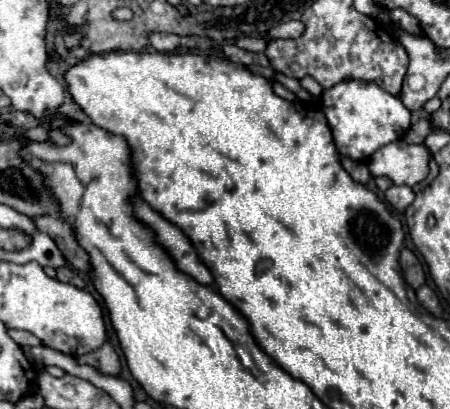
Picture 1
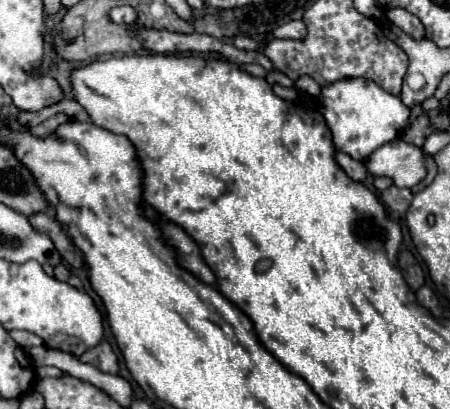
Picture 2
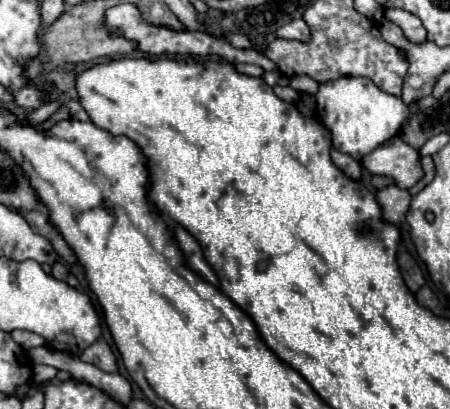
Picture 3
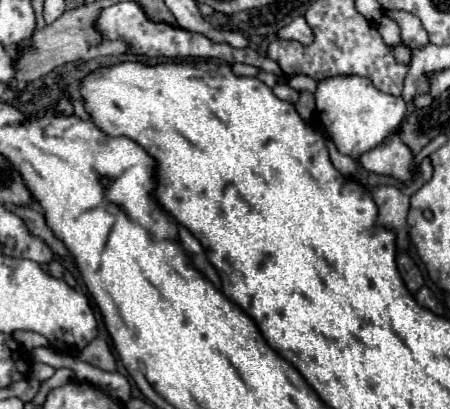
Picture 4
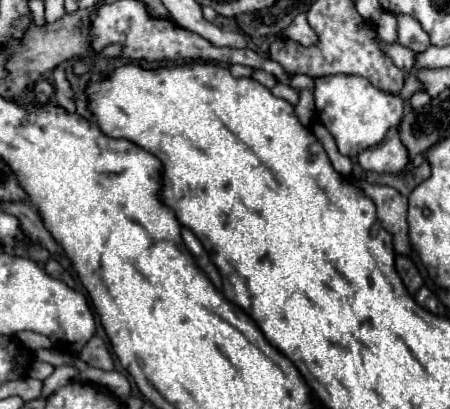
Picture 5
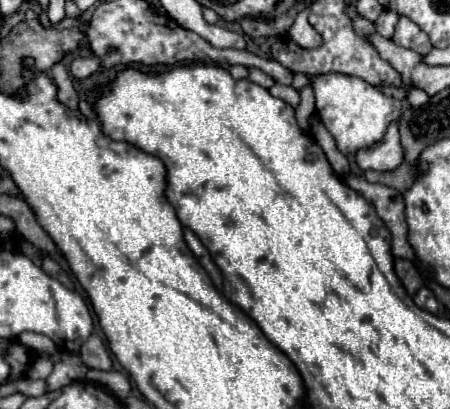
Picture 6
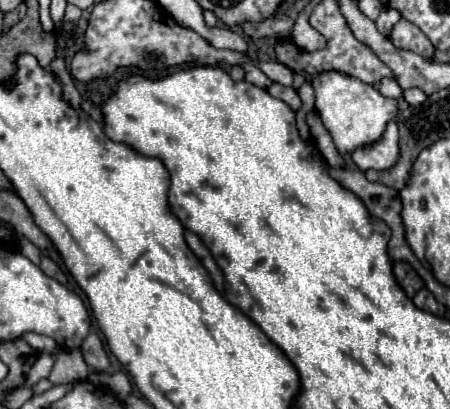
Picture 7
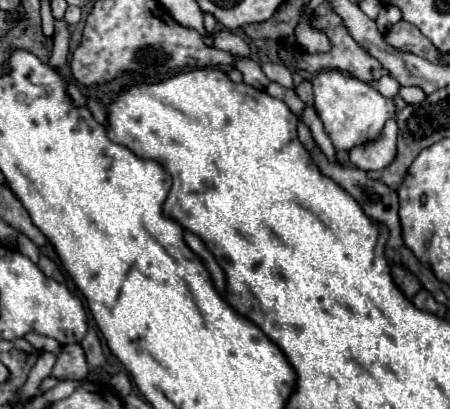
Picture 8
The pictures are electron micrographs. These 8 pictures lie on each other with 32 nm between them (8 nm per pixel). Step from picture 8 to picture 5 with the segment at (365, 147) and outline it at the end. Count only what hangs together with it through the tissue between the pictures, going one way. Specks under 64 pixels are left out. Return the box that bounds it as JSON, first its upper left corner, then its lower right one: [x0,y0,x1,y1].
[358,128,408,176]

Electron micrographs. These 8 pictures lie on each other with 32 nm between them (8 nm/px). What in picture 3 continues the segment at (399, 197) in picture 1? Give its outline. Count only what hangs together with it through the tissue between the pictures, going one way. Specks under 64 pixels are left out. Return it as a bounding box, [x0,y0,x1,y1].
[376,186,410,224]

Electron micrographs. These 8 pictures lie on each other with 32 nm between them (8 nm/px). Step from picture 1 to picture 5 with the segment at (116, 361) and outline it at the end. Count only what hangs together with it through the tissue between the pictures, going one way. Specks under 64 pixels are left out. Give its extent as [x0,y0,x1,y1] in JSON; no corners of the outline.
[78,336,114,370]

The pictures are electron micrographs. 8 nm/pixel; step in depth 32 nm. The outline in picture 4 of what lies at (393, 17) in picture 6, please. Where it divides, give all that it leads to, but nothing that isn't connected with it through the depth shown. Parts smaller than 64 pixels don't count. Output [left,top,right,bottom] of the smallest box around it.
[378,16,404,46]

